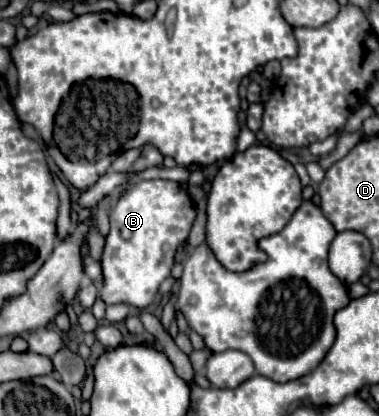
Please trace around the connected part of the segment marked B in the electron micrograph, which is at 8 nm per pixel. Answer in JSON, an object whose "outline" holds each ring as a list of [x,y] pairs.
{"outline":[[[152,179],[130,185],[110,213],[110,233],[102,251],[104,285],[100,299],[106,305],[128,303],[144,309],[152,303],[160,283],[170,275],[174,253],[188,239],[196,209],[182,183]]]}

